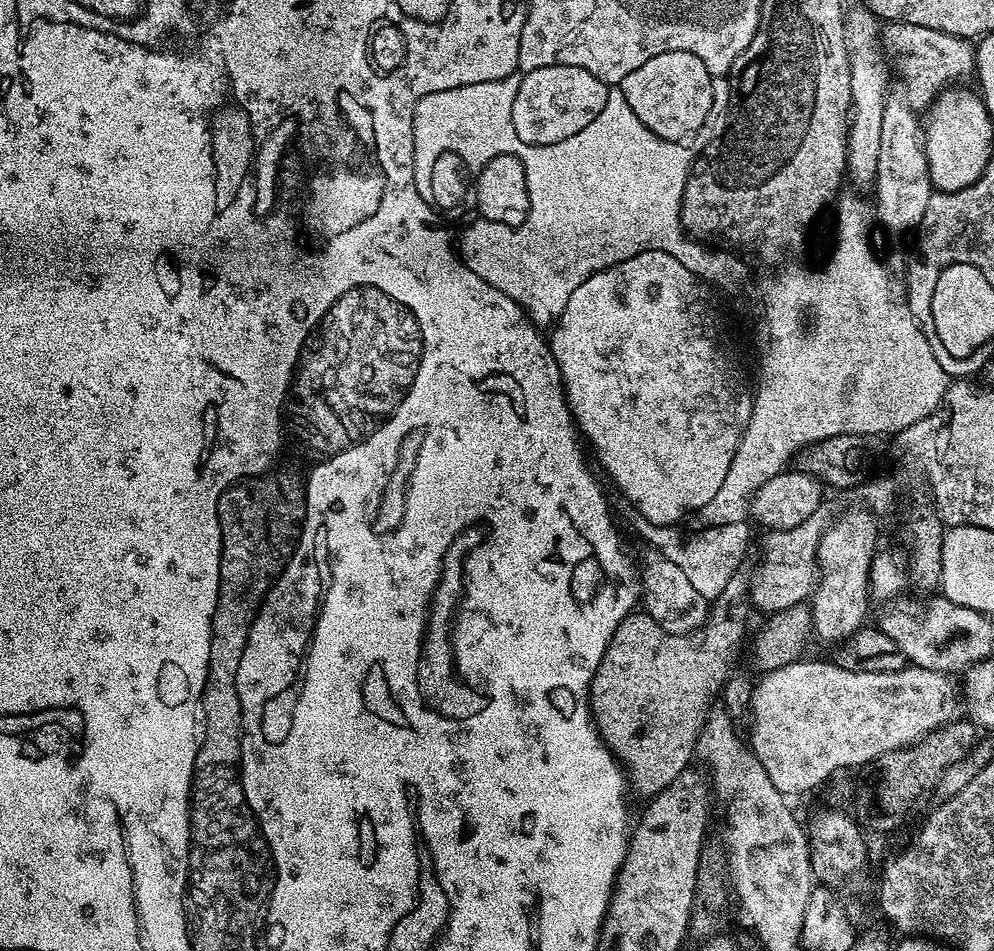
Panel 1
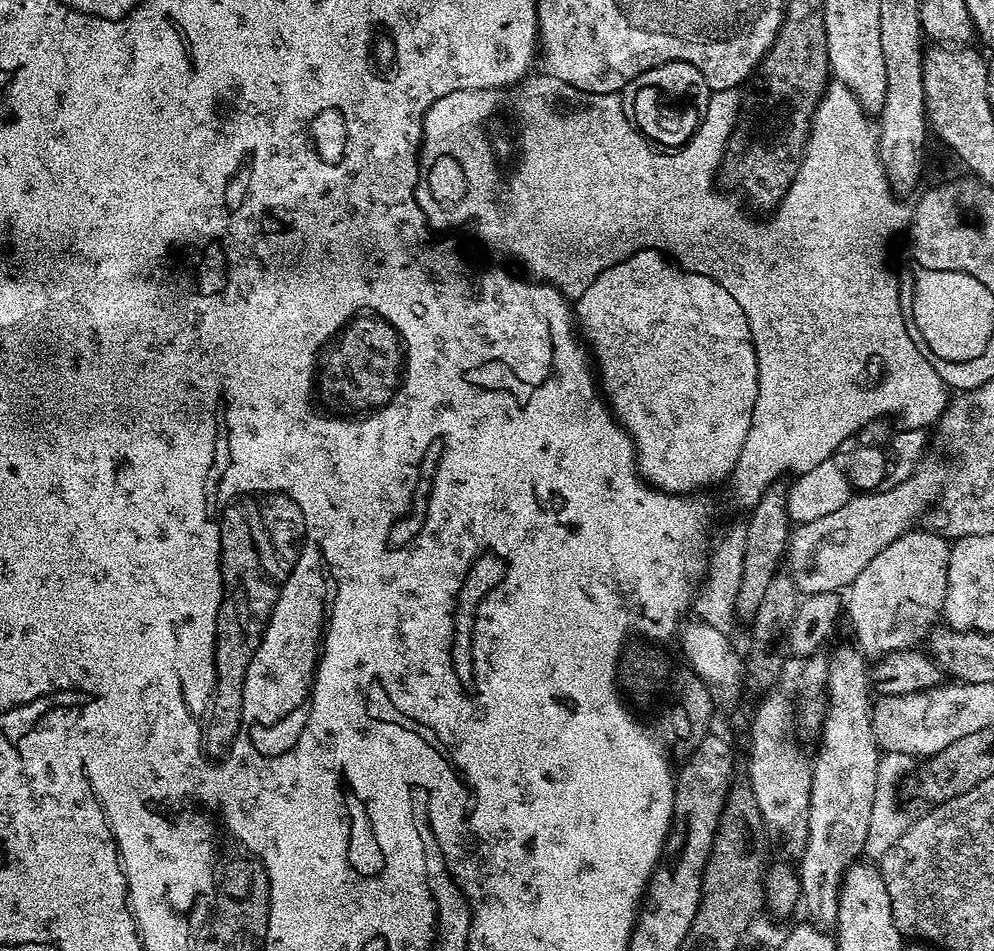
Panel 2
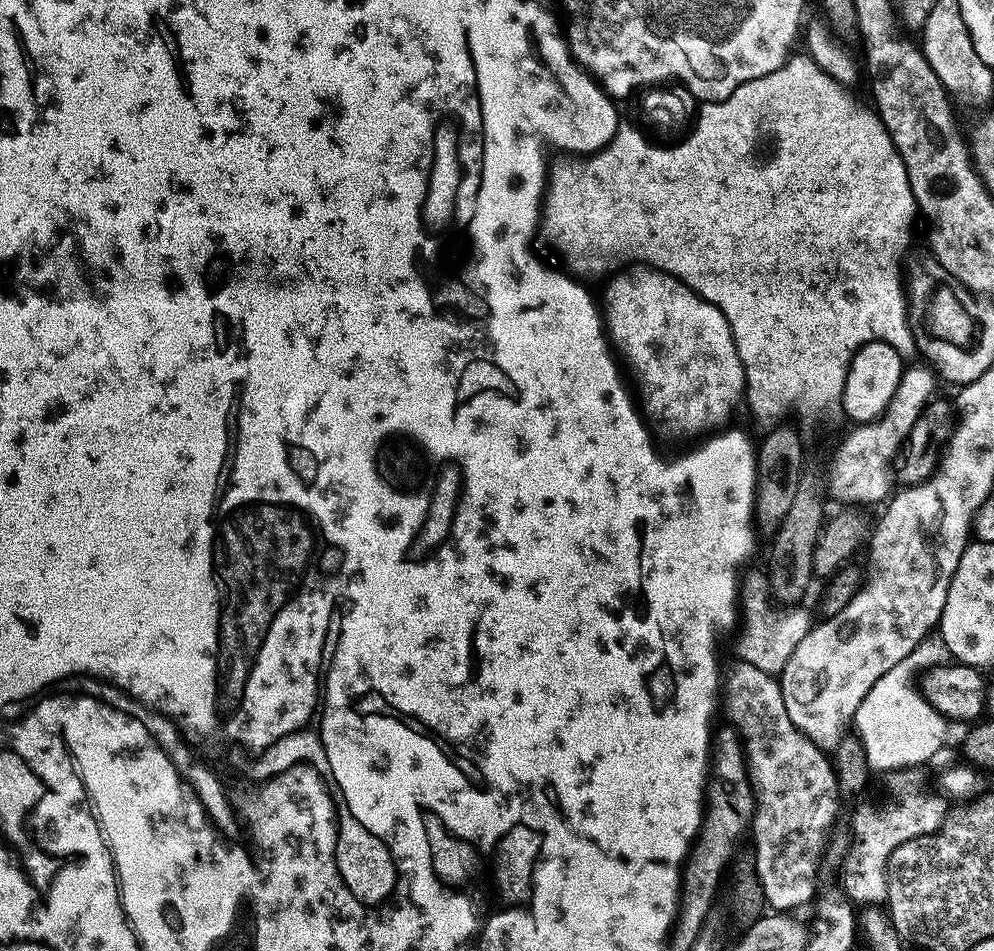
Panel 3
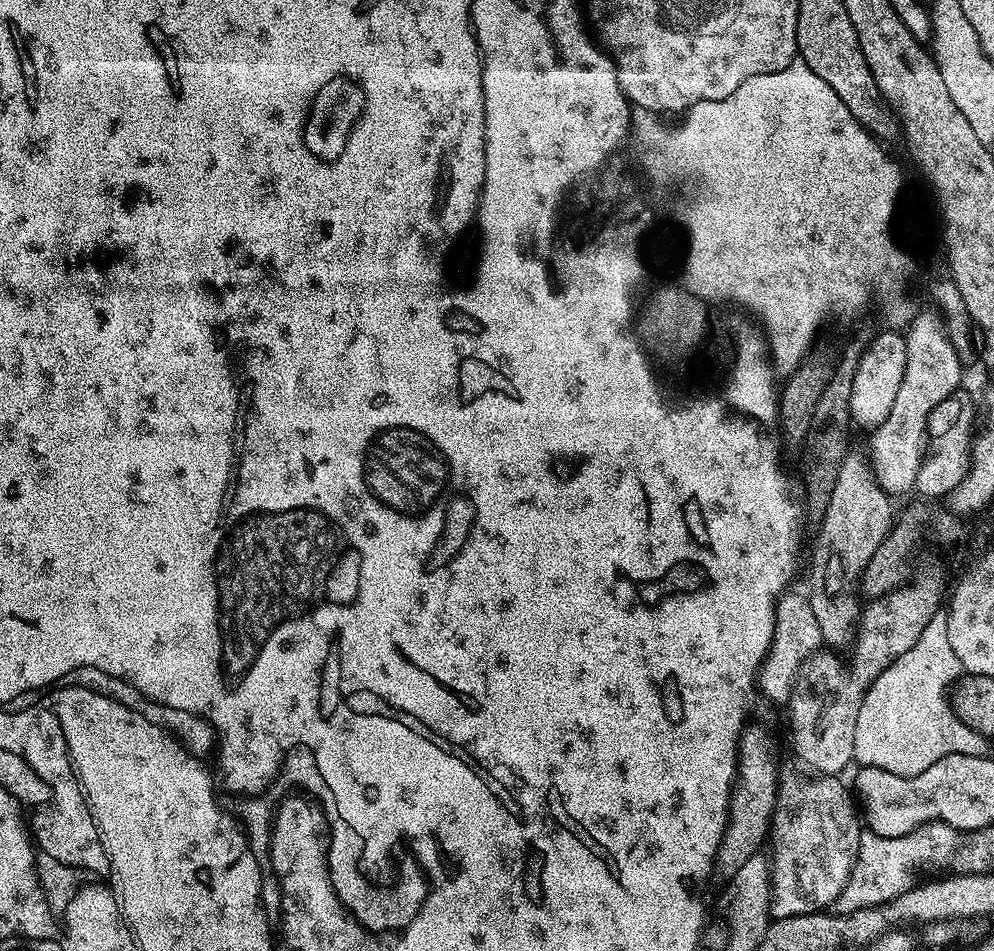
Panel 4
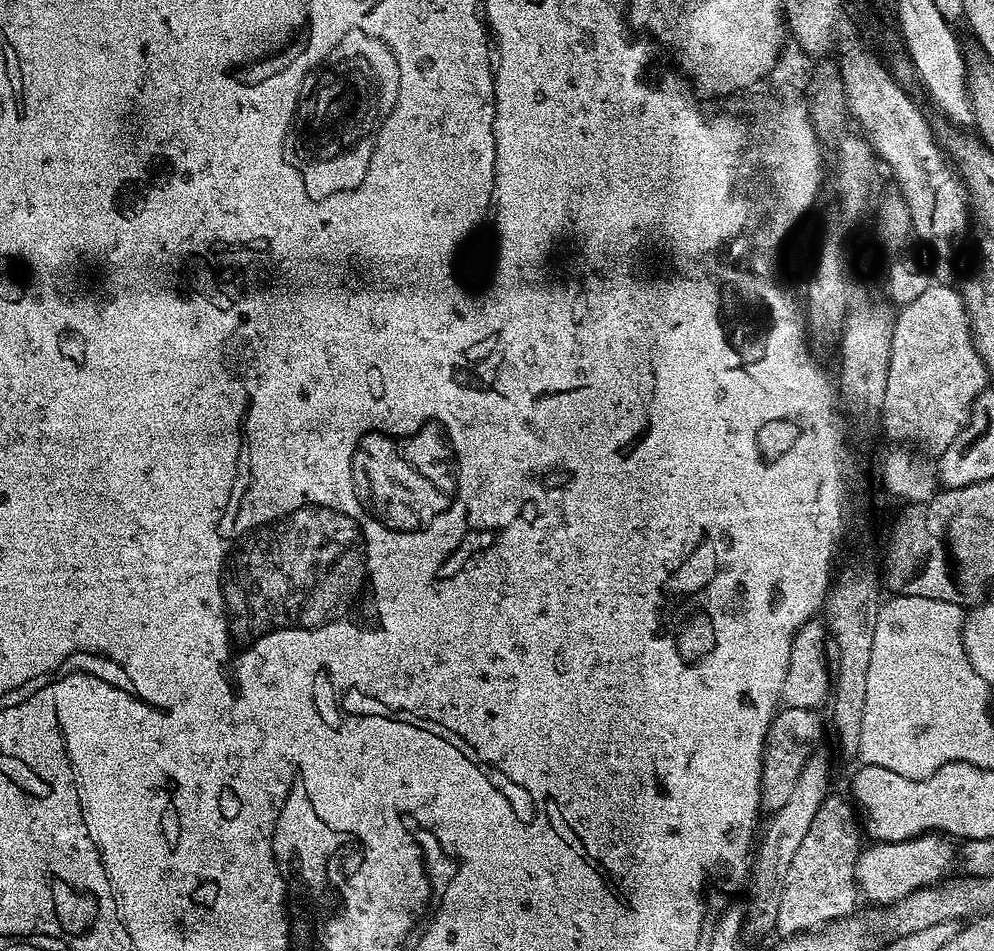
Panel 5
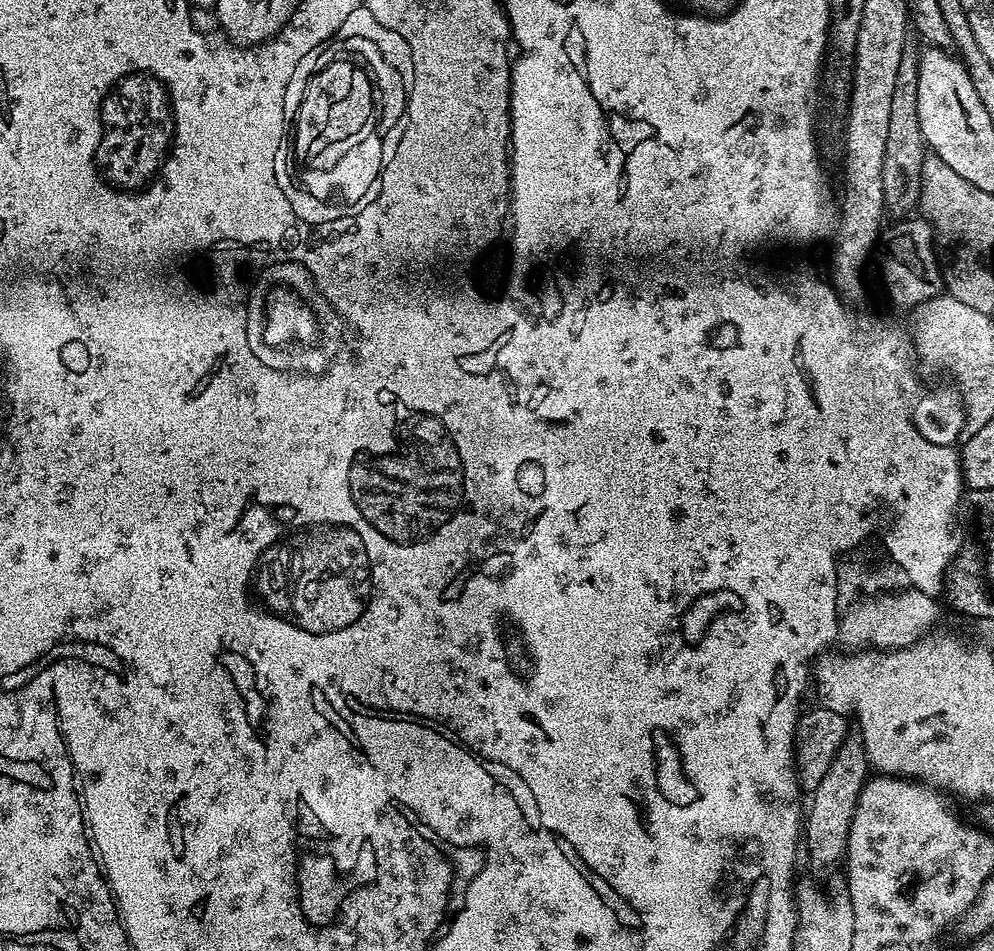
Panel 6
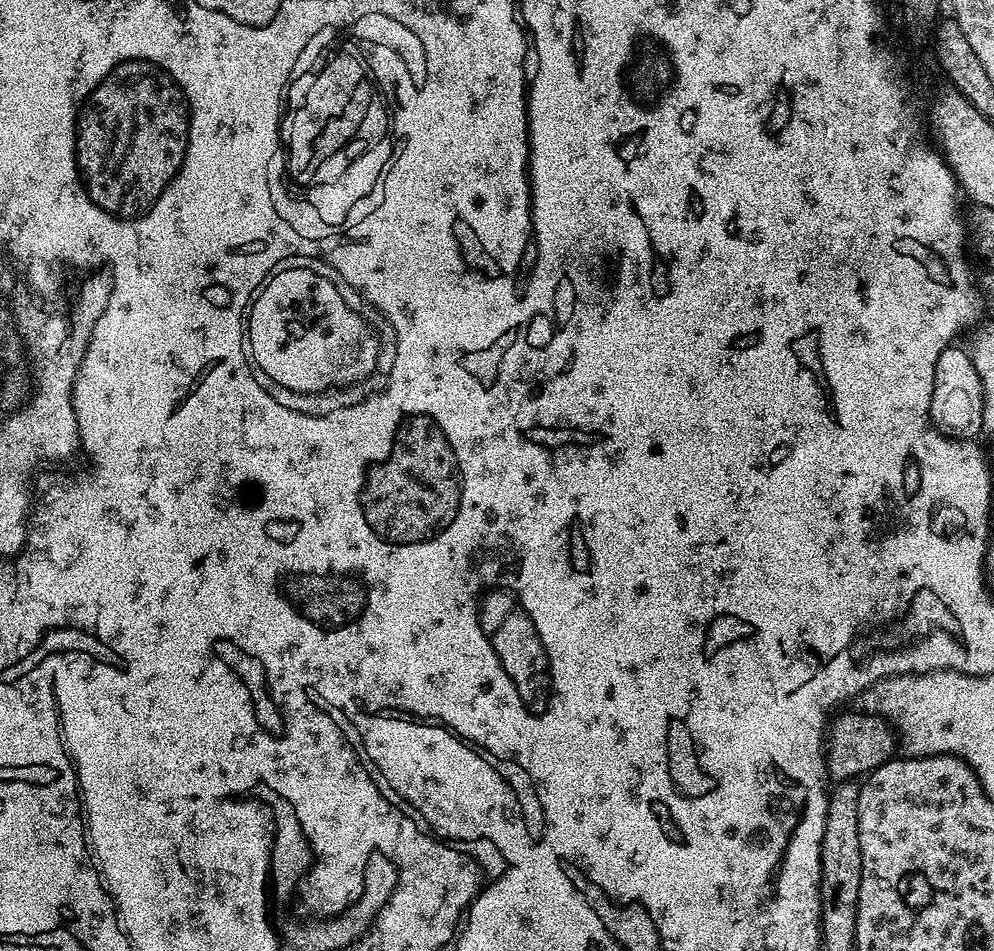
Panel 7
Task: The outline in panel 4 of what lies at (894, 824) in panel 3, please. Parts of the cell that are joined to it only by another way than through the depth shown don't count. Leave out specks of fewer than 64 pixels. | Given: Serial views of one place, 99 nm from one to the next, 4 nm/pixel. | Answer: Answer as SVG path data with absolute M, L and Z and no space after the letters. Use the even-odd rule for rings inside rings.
M942 822L924 823L902 837L884 837L869 830L861 831L859 852L851 868L851 876L833 904L833 913L850 914L890 902L923 879L918 869L924 866L944 866L948 862L950 864L961 843L961 833Z

